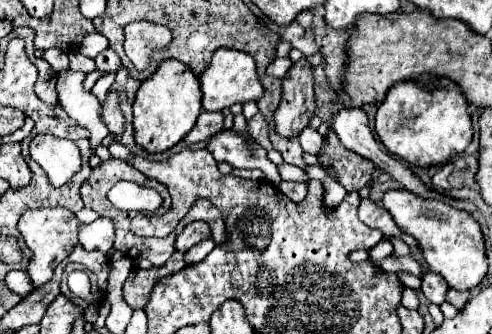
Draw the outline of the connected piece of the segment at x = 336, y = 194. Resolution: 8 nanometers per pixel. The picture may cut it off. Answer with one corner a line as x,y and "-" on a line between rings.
310,167
308,169
310,179
319,179
325,188
324,203
329,207
338,207
347,194
338,181
333,180
326,171
322,171
320,167

